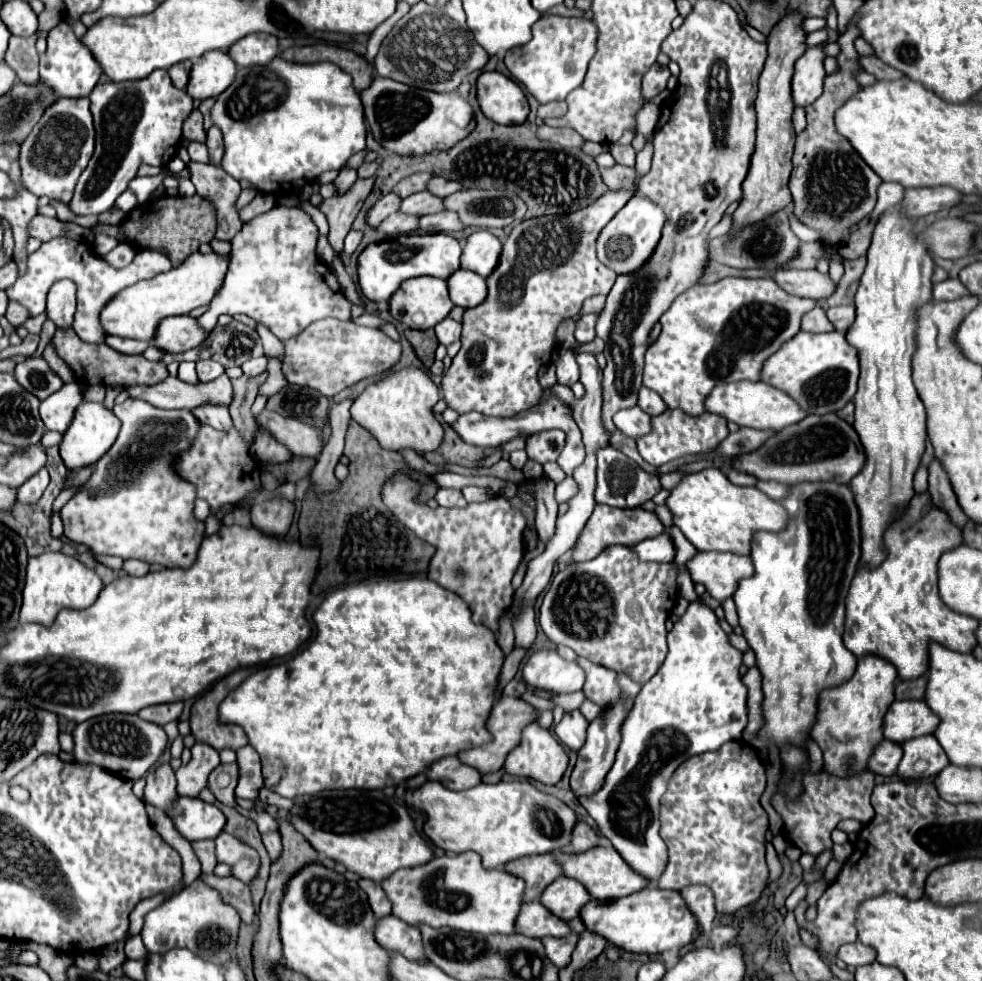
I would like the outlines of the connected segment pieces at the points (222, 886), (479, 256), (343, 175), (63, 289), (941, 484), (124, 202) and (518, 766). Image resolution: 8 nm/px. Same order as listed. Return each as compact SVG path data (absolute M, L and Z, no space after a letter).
M214 874L212 876L202 876L202 880L208 882L212 888L216 888L222 894L224 902L232 904L238 910L238 914L240 914L240 918L242 918L244 924L254 924L256 910L254 910L254 904L252 904L252 896L248 892L248 886L244 882L234 880L232 876L218 878Z
M478 230L464 240L460 268L472 270L486 278L498 264L502 242L488 230Z
M344 168L344 170L338 174L338 178L334 180L336 194L338 194L338 196L344 194L354 182L356 182L356 170L352 170L352 168Z
M58 280L48 292L48 318L56 322L58 328L70 328L76 312L76 284L72 280Z
M932 460L930 464L930 476L928 476L928 482L930 482L930 496L932 496L932 502L938 506L938 508L944 508L944 512L948 512L948 516L952 516L952 520L956 520L956 524L960 524L962 528L966 526L966 514L962 512L962 508L958 506L958 500L956 500L956 494L948 482L948 476L944 472L944 468L940 466L938 460Z
M127 189L116 199L115 206L128 214L138 206L138 202L133 192Z
M536 722L522 732L522 742L504 762L504 770L512 776L524 776L554 786L568 768L568 756L562 744Z

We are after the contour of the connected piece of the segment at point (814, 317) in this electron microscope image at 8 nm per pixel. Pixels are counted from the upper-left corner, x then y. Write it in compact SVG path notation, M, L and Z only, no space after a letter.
M814 308L812 312L808 312L802 318L802 330L820 334L820 332L834 332L834 326L830 324L830 320L826 318L826 312L822 308Z

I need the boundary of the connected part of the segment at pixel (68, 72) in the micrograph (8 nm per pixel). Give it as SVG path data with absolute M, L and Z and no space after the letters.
M58 24L48 32L48 48L40 54L40 78L58 92L62 98L87 97L102 76L100 64L94 60L90 50L74 36L68 24Z

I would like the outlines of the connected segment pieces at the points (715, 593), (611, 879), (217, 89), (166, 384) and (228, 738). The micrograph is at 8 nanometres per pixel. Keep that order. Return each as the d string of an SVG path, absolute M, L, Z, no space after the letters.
M698 552L688 562L692 582L706 586L708 594L720 604L724 598L732 598L736 582L752 576L754 564L750 556L736 556L730 552Z
M596 846L596 848L590 848L588 852L580 852L580 854L556 852L554 856L556 856L556 862L560 866L564 866L564 876L580 880L580 884L584 884L584 888L588 888L588 894L594 900L616 900L616 898L634 894L648 886L648 880L644 880L640 874L636 874L612 846Z
M204 52L200 62L194 62L192 66L186 92L194 100L220 96L220 92L224 92L234 82L234 76L236 64L226 52Z
M226 374L218 376L206 384L186 384L174 376L154 386L132 386L126 388L132 398L140 398L150 402L156 408L198 408L200 404L216 404L230 406L234 398L234 390L230 378Z
M264 666L244 668L244 670L236 670L228 676L224 676L194 702L192 716L190 716L190 728L192 728L192 736L196 738L196 742L204 742L216 750L222 750L222 748L238 750L248 744L248 736L244 734L244 730L240 726L220 722L218 706L228 696L230 690L240 686L244 682L244 678L248 678L250 674L254 674L260 668L264 668Z

